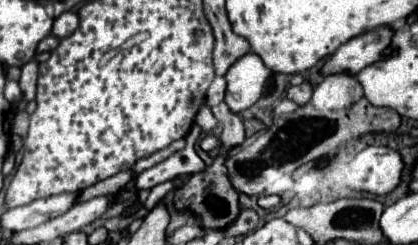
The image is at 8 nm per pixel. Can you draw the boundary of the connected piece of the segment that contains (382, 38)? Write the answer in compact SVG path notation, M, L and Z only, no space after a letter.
M379 28L373 32L367 32L363 36L355 36L353 40L345 42L341 48L337 48L335 54L329 56L329 60L323 64L321 74L331 76L331 74L357 74L361 68L381 60L381 52L389 46L389 40L393 38L393 30L389 28Z

